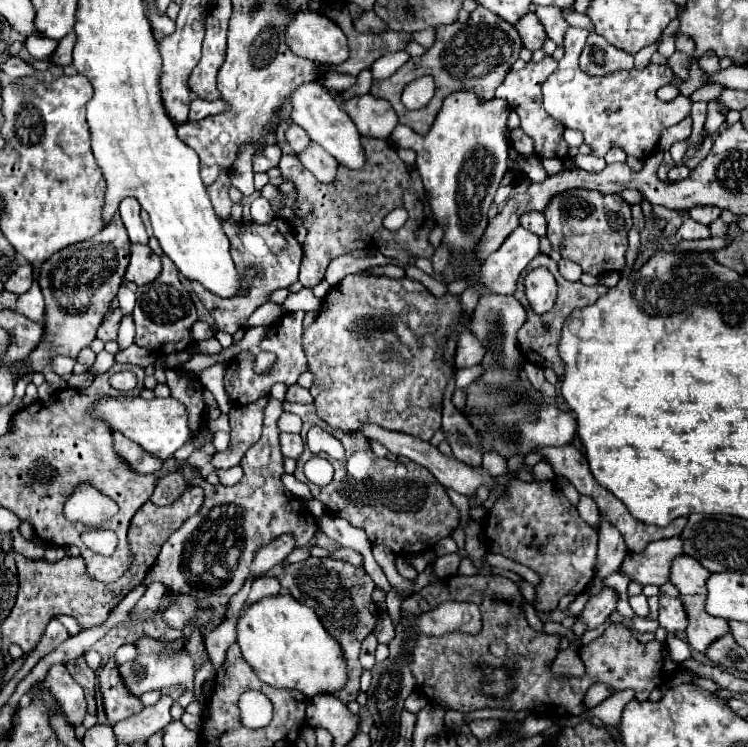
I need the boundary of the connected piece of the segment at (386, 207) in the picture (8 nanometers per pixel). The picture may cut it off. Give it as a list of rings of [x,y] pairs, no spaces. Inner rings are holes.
[[[362,137],[362,145],[366,151],[366,165],[358,171],[338,167],[336,181],[320,183],[314,179],[310,171],[302,167],[298,157],[284,155],[280,159],[280,171],[284,181],[294,181],[298,187],[298,197],[292,209],[298,217],[304,219],[304,227],[308,229],[304,239],[304,257],[300,265],[300,281],[304,287],[314,287],[324,279],[324,271],[334,257],[348,253],[350,249],[362,247],[362,235],[368,235],[374,245],[378,245],[380,253],[390,257],[396,263],[404,263],[406,271],[418,269],[408,263],[406,249],[412,253],[434,253],[428,237],[434,229],[434,217],[426,201],[426,191],[422,185],[422,177],[414,165],[406,165],[392,143]],[[394,207],[404,207],[408,211],[408,221],[392,235],[382,225],[382,219],[394,211]]]

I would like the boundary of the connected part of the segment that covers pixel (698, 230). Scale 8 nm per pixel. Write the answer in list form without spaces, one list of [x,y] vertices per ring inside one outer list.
[[[680,210],[679,214],[682,218],[682,227],[676,231],[676,239],[684,241],[684,239],[706,239],[710,237],[710,231],[706,225],[700,225],[698,221],[694,221],[687,210]]]

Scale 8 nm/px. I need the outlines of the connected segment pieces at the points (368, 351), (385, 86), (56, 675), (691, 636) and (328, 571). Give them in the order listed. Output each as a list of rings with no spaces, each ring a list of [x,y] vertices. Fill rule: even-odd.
[[[368,269],[346,275],[338,285],[334,285],[322,299],[320,313],[304,331],[302,341],[308,369],[314,373],[310,393],[316,401],[318,417],[346,433],[358,431],[364,421],[370,421],[430,441],[442,427],[442,393],[454,373],[454,323],[458,313],[463,311],[459,301],[449,301],[452,301],[449,294],[436,299],[426,287],[410,277],[392,279],[372,275]]]
[[[478,5],[470,13],[470,19],[466,23],[452,23],[452,25],[436,27],[434,45],[430,49],[426,49],[424,55],[410,57],[392,77],[388,77],[384,81],[374,81],[370,93],[374,97],[380,95],[380,99],[390,101],[394,111],[398,113],[400,123],[412,127],[418,135],[426,135],[442,107],[442,101],[448,95],[458,93],[458,91],[470,91],[470,93],[476,93],[482,101],[490,101],[490,95],[494,95],[494,89],[502,83],[502,79],[510,71],[512,63],[518,59],[520,47],[522,47],[520,35],[514,29],[514,25],[506,23],[504,19],[498,19],[498,15],[494,15],[492,11],[486,11],[486,7]],[[422,75],[432,75],[436,79],[436,95],[424,109],[408,111],[402,105],[400,95],[410,81],[414,81]]]
[[[52,665],[44,679],[44,685],[56,697],[60,709],[66,713],[72,725],[80,725],[86,715],[86,699],[82,687],[70,677],[64,665]]]
[[[680,595],[688,615],[688,643],[696,651],[704,651],[712,641],[728,633],[728,621],[712,617],[704,611],[706,595]]]
[[[312,557],[306,563],[300,565],[284,565],[280,563],[278,567],[272,567],[270,571],[266,571],[264,577],[276,577],[280,581],[280,585],[284,589],[290,591],[290,595],[312,607],[318,615],[318,619],[322,621],[324,629],[338,639],[340,647],[342,647],[342,657],[348,669],[348,681],[342,687],[342,691],[334,691],[332,695],[338,697],[342,703],[350,703],[356,699],[358,691],[360,691],[360,673],[362,673],[362,665],[358,661],[358,651],[360,651],[360,643],[362,639],[366,639],[366,635],[370,635],[374,631],[374,625],[378,621],[378,605],[372,601],[372,589],[374,589],[374,581],[366,575],[366,571],[362,567],[354,567],[348,561],[338,561],[338,559],[330,559],[330,557]]]

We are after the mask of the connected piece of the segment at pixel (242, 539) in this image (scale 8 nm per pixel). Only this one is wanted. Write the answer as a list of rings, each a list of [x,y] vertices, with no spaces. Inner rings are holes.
[[[270,397],[268,407],[264,411],[262,437],[242,457],[240,465],[244,469],[244,477],[234,487],[212,487],[198,473],[196,467],[192,467],[190,463],[180,465],[178,473],[182,473],[186,483],[200,485],[204,489],[204,503],[198,515],[186,519],[182,527],[174,531],[170,539],[162,545],[158,561],[154,563],[146,579],[146,585],[150,585],[156,579],[162,581],[168,587],[168,593],[174,595],[184,593],[196,599],[228,599],[240,591],[244,579],[250,573],[250,563],[254,561],[258,547],[264,547],[266,543],[284,533],[294,533],[298,547],[306,545],[312,539],[314,531],[318,529],[316,519],[312,519],[304,499],[298,499],[292,493],[288,493],[288,489],[280,481],[284,469],[278,443],[278,419],[282,413],[282,403]]]

